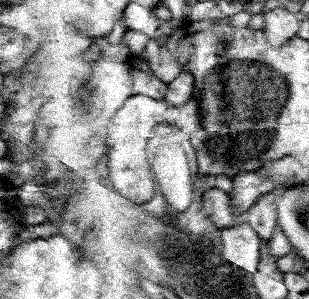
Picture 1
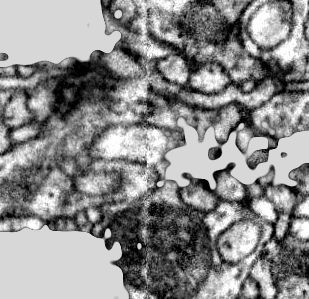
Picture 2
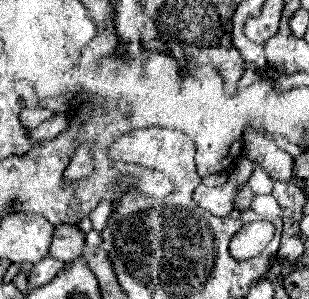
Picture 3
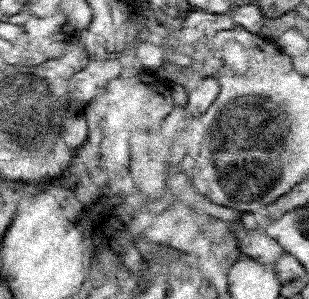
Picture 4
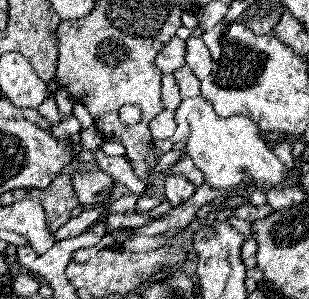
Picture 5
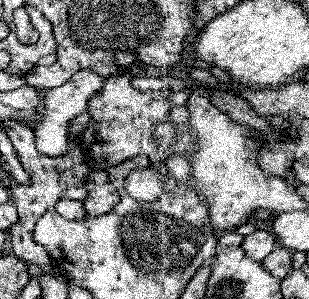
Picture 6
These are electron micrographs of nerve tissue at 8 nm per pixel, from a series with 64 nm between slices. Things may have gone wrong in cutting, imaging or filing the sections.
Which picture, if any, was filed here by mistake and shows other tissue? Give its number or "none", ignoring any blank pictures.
5

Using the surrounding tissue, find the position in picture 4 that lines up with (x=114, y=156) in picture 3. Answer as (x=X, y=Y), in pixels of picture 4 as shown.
(x=161, y=205)

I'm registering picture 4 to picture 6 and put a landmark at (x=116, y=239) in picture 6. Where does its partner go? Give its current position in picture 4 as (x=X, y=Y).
(x=243, y=98)

